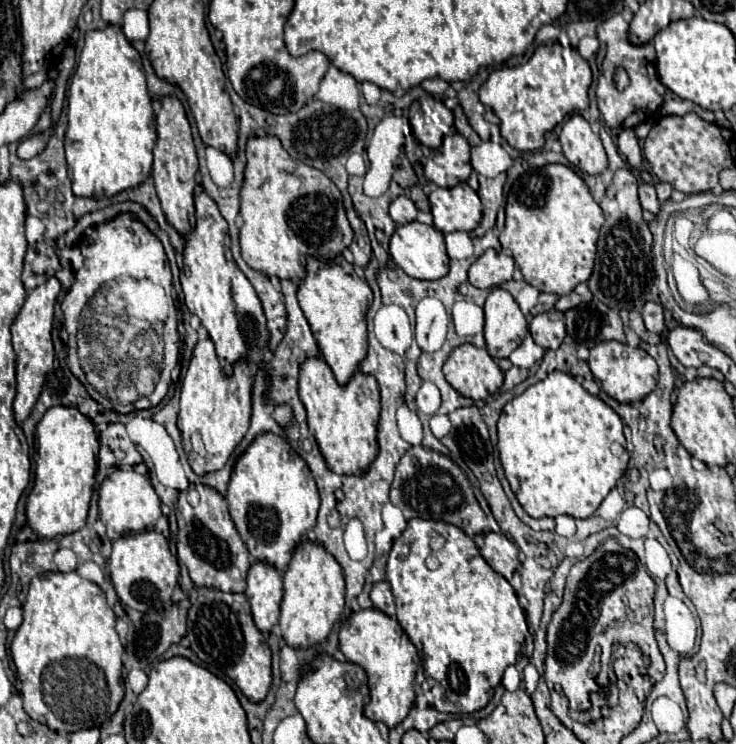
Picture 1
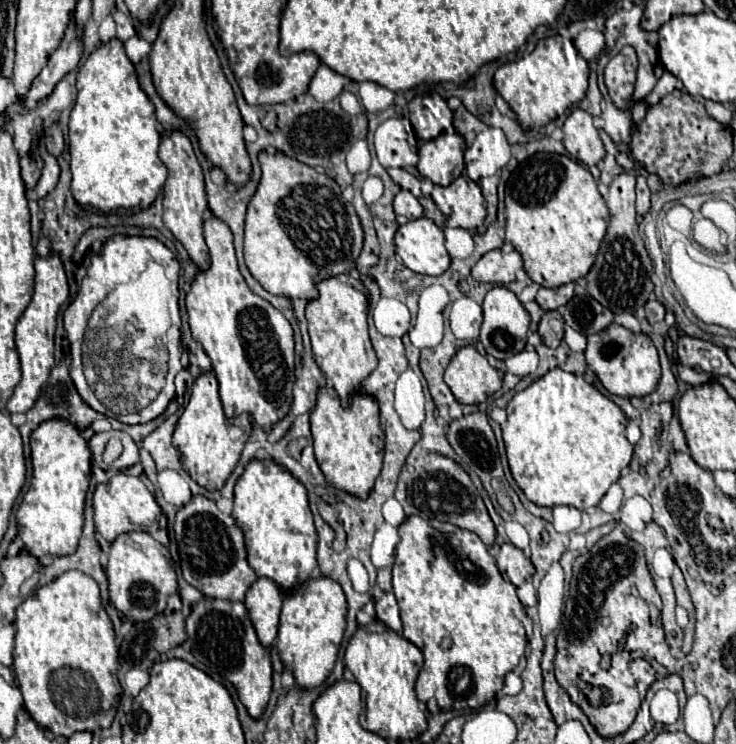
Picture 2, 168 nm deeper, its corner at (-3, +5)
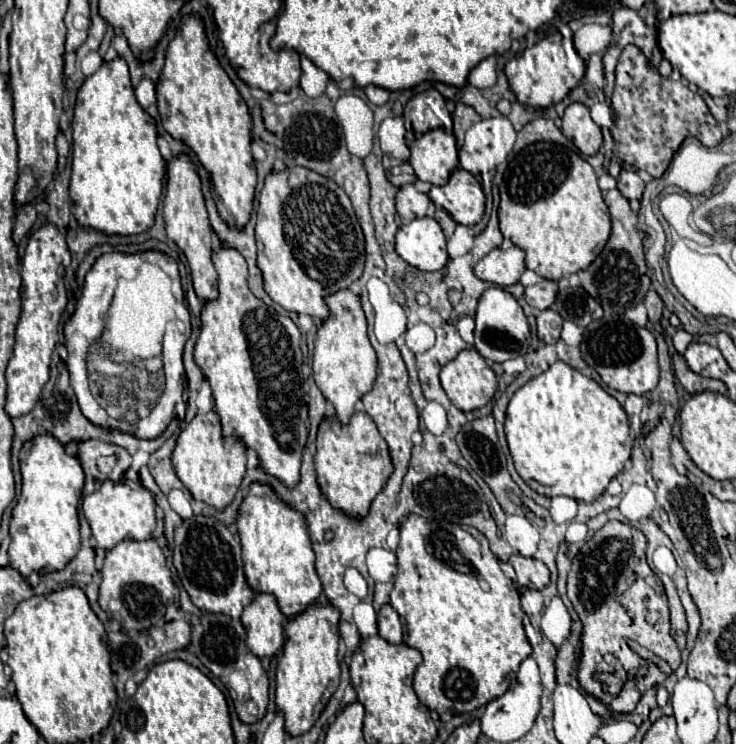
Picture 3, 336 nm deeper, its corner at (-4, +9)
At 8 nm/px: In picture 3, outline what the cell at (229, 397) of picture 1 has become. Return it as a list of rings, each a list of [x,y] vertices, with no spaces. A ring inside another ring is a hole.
[[[215,410],[195,416],[179,434],[173,450],[173,468],[189,492],[215,508],[225,508],[231,504],[239,482],[245,474],[245,446],[237,436],[223,436],[221,422]]]

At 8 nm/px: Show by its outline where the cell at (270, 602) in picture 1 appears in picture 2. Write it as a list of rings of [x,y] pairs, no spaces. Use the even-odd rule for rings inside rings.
[[[258,578],[250,586],[244,604],[248,608],[260,644],[264,648],[270,648],[278,634],[278,620],[282,608],[282,594],[278,586],[268,578]]]

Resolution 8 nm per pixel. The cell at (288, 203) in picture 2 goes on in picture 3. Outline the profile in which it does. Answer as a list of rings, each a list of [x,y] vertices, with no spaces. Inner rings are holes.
[[[303,166],[267,174],[259,196],[255,240],[265,292],[289,312],[303,312],[323,322],[329,314],[323,296],[349,288],[363,274],[365,242],[349,196],[331,178]]]

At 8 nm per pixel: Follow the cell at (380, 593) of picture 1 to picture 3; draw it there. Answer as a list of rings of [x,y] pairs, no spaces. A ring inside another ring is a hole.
[[[383,604],[377,612],[377,624],[379,624],[379,636],[385,638],[391,644],[401,644],[401,620],[397,610],[391,604]]]

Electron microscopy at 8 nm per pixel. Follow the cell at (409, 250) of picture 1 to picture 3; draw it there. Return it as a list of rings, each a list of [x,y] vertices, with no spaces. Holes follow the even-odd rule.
[[[417,218],[397,230],[397,254],[411,266],[435,272],[441,270],[449,256],[445,250],[445,236],[435,218]]]

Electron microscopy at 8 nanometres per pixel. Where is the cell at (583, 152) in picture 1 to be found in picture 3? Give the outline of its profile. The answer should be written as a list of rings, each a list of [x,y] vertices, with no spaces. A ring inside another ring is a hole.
[[[575,102],[571,104],[565,114],[563,114],[563,126],[561,132],[585,154],[585,156],[595,156],[601,148],[603,136],[599,126],[591,120],[589,108]]]

